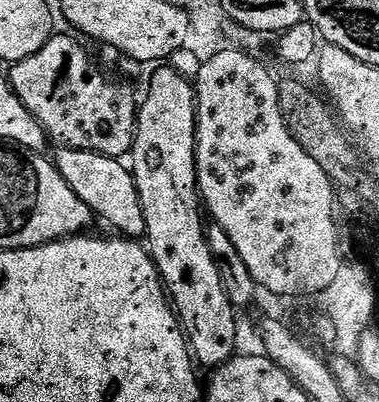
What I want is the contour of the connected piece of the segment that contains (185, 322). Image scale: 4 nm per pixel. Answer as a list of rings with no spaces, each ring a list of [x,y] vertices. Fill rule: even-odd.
[[[160,66],[156,70],[148,80],[148,93],[142,96],[138,104],[130,167],[138,186],[138,198],[142,198],[142,214],[146,214],[144,236],[148,255],[160,272],[161,281],[180,318],[180,326],[184,329],[195,363],[205,364],[208,370],[215,370],[237,355],[235,326],[238,312],[233,308],[230,298],[226,298],[226,290],[222,290],[222,278],[218,278],[216,259],[210,254],[206,220],[202,215],[200,185],[196,183],[196,90],[193,81],[182,78],[182,74],[178,74],[178,70],[171,66]]]

